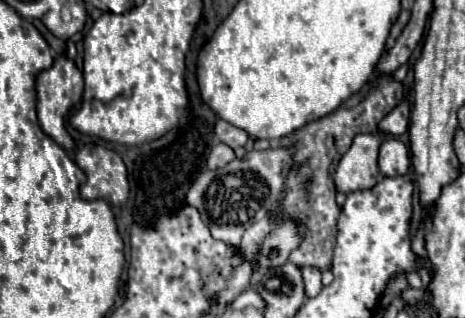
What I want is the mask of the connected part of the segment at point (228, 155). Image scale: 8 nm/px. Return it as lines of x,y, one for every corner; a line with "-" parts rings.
215,144
215,146
211,148
209,158
207,158
207,168
209,168
209,170
217,170
217,168
221,168
221,166
227,166
233,158
235,158
235,154
233,154
233,150
231,150
229,146
225,146
225,144

